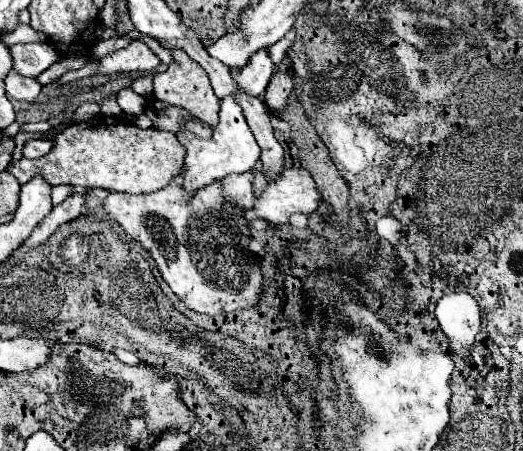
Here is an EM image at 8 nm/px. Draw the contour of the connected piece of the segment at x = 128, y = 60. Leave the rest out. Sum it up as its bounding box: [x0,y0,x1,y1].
[99,42,161,76]

